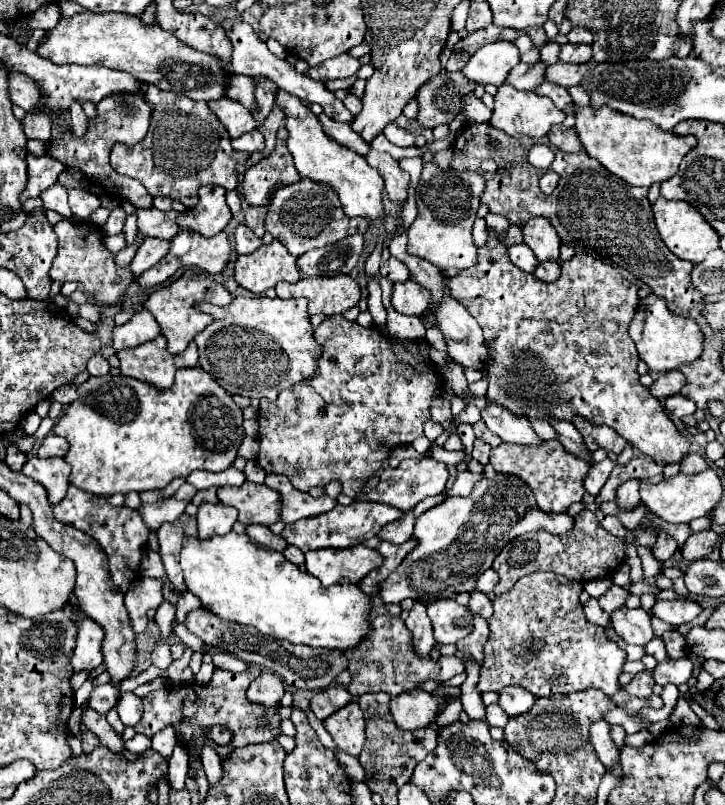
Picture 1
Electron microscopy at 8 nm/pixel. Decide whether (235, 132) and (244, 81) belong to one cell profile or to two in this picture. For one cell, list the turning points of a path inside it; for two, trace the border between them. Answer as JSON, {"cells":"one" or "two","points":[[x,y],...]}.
{"cells":"two","points":[[227,97],[231,98],[232,100],[237,100],[238,102],[240,102],[242,106],[245,106],[248,110],[250,110],[250,112],[253,113]]}

